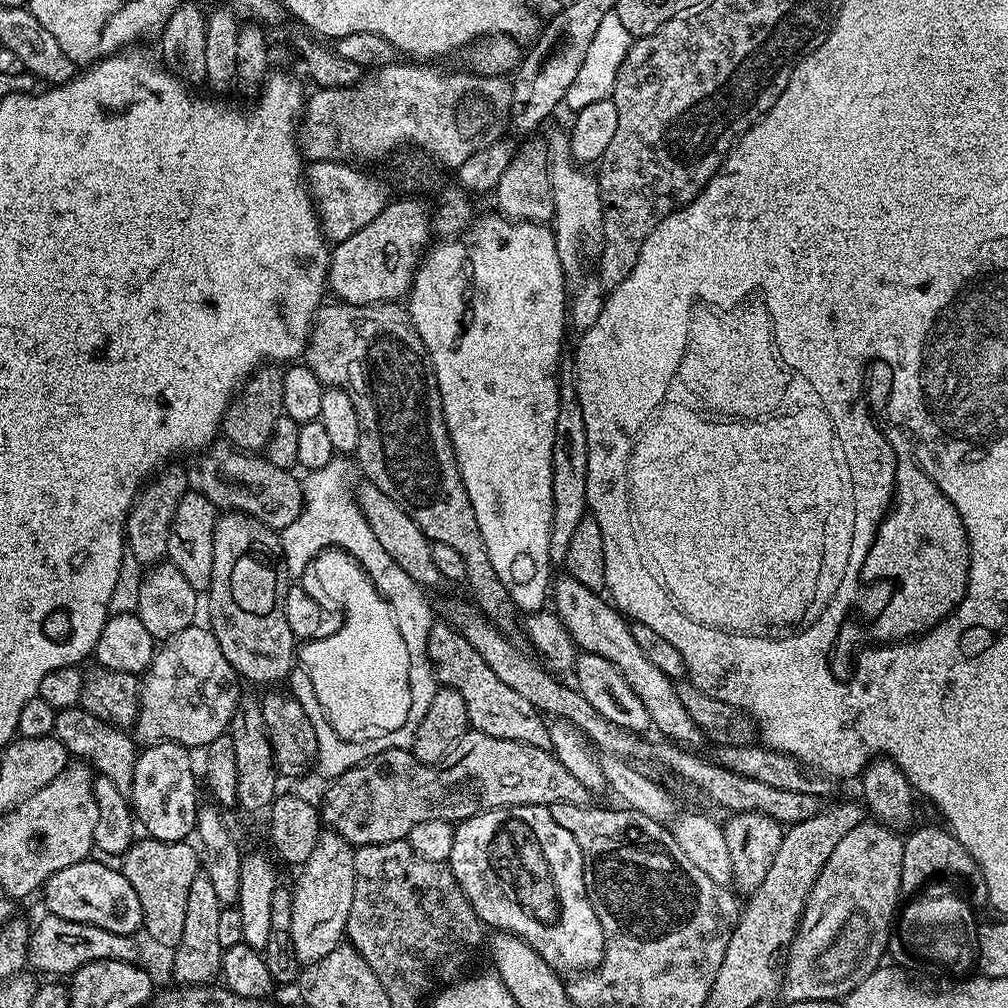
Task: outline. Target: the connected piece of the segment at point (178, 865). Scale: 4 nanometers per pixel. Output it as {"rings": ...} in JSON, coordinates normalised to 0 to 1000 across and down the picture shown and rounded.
{"rings":[[[150,831],[136,832],[121,850],[121,864],[133,879],[137,896],[141,899],[142,924],[155,937],[166,942],[174,941],[181,935],[181,922],[185,912],[185,894],[192,871],[200,864],[200,853],[189,836],[161,835]]]}

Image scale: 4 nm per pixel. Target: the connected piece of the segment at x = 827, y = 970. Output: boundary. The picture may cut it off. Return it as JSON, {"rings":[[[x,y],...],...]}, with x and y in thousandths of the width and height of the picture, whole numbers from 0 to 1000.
{"rings":[[[858,815],[852,817],[851,819],[847,819],[847,823],[843,823],[843,827],[839,827],[839,831],[835,831],[835,835],[831,835],[831,839],[827,839],[827,845],[823,847],[823,851],[819,851],[819,857],[815,859],[815,863],[812,867],[812,871],[808,875],[808,879],[804,883],[804,887],[802,888],[802,894],[800,895],[800,899],[798,900],[798,906],[796,907],[796,911],[794,912],[794,921],[790,925],[790,929],[786,932],[786,937],[782,940],[780,945],[780,955],[777,957],[778,962],[778,979],[776,981],[777,991],[780,990],[779,993],[785,994],[787,992],[827,992],[832,993],[834,990],[840,989],[841,985],[846,984],[848,980],[851,978],[851,974],[855,974],[866,964],[867,961],[874,959],[875,953],[873,952],[877,948],[877,939],[881,937],[881,925],[883,929],[883,922],[887,917],[887,910],[891,905],[891,898],[895,893],[895,886],[893,884],[893,872],[895,871],[895,843],[897,842],[897,835],[894,829],[894,826],[885,825],[883,822],[879,820],[878,817],[871,817],[868,815]]]}

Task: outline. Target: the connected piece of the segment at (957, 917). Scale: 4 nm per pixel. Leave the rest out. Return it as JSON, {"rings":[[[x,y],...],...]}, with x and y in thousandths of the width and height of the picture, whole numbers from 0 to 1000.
{"rings":[[[944,885],[938,889],[917,888],[906,888],[902,892],[905,894],[892,902],[891,912],[887,917],[888,928],[890,925],[894,935],[919,955],[930,956],[935,963],[941,964],[944,968],[955,969],[963,965],[969,959],[972,946],[972,937],[968,934],[970,913],[964,910],[965,898],[957,890],[956,894]]]}

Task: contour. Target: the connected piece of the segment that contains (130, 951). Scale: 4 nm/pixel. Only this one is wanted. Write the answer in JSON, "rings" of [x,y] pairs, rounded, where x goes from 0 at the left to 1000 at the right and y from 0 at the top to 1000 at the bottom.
{"rings":[[[44,907],[31,922],[28,931],[28,955],[40,964],[49,964],[52,970],[67,970],[81,958],[98,952],[134,953],[136,934],[129,929],[113,927],[109,923],[101,923],[97,919],[89,919],[81,915],[69,915],[65,911],[58,911]]]}

